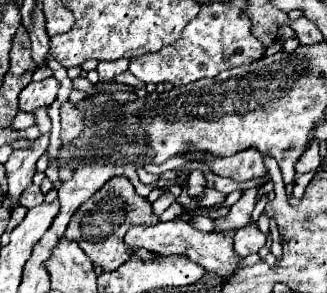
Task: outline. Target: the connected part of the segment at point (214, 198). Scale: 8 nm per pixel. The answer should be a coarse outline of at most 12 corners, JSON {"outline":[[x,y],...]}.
{"outline":[[206,189],[200,201],[202,207],[224,203],[226,195],[216,189]]}

